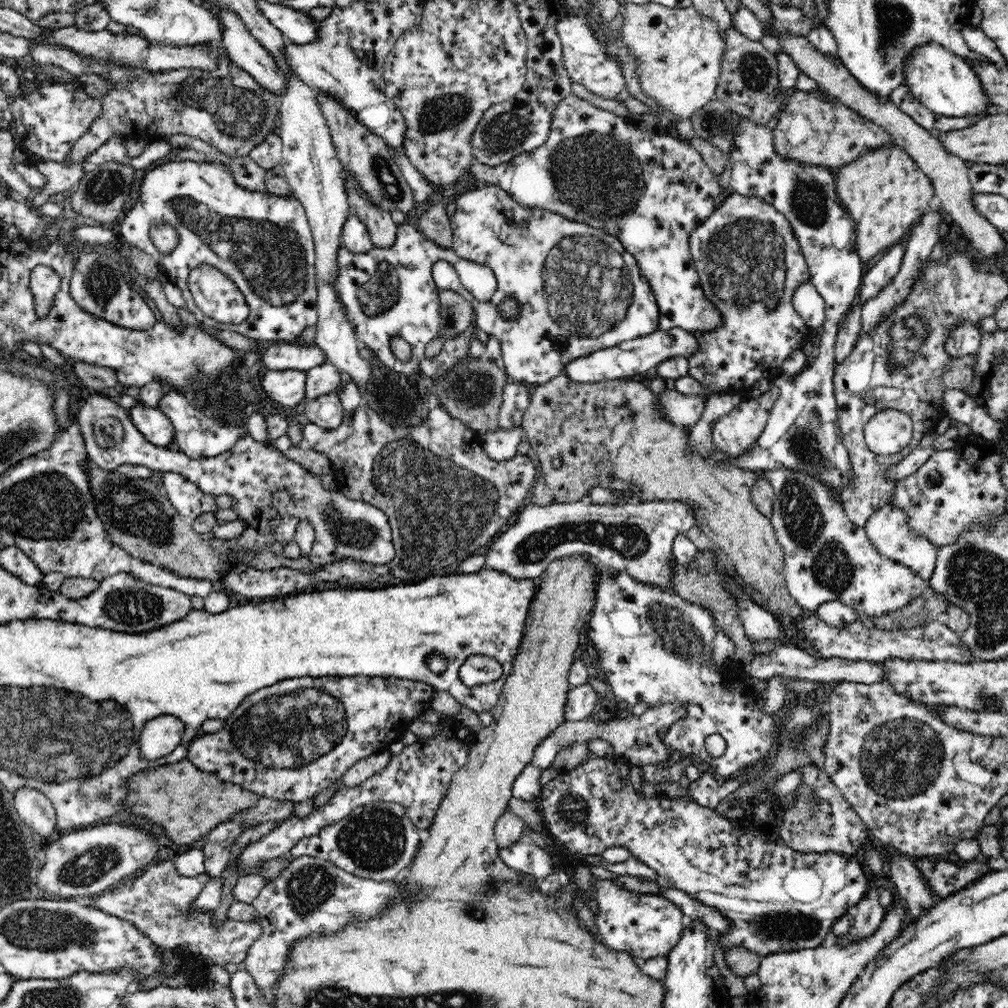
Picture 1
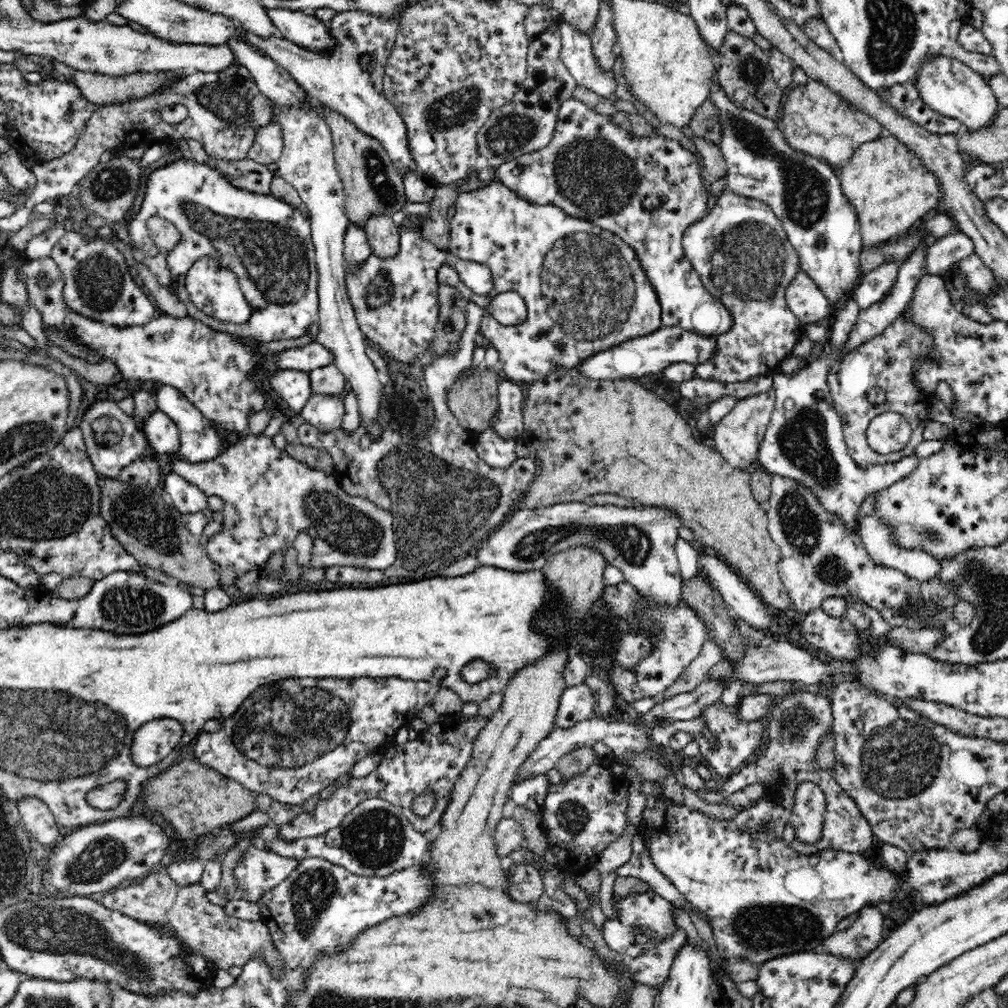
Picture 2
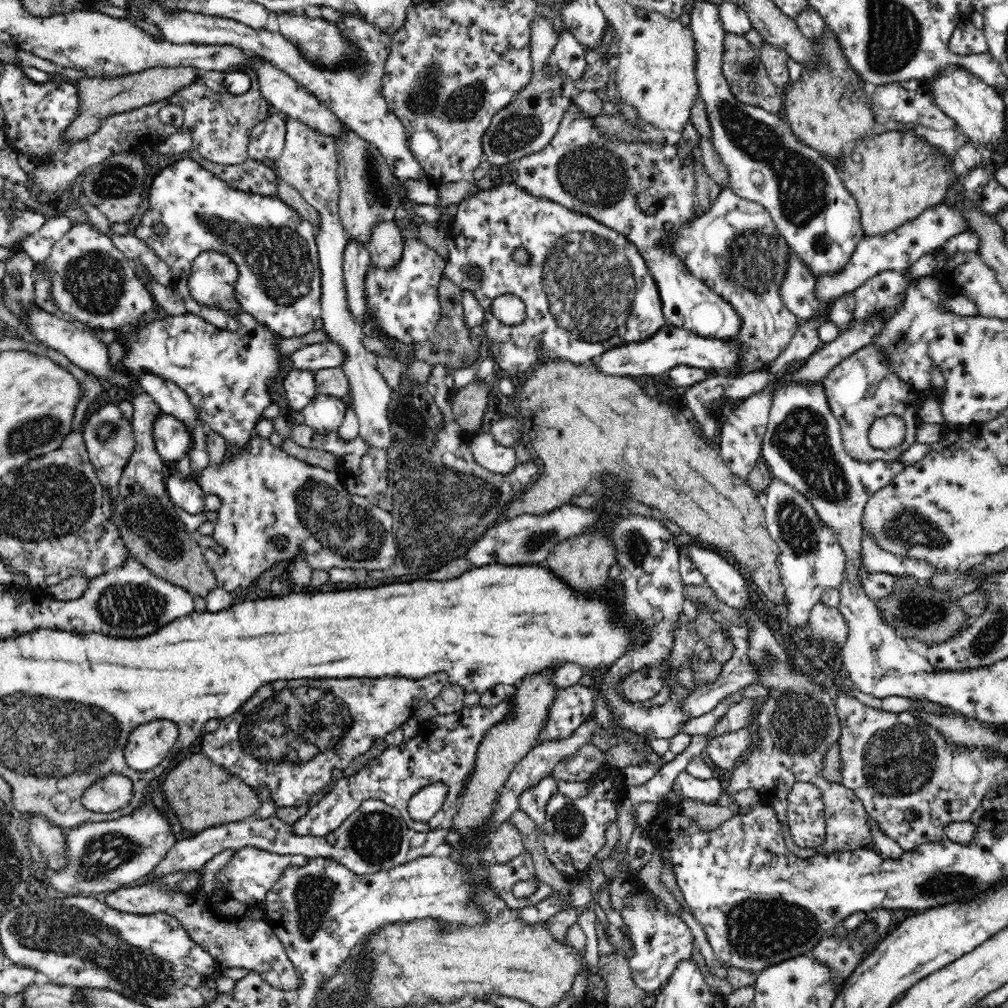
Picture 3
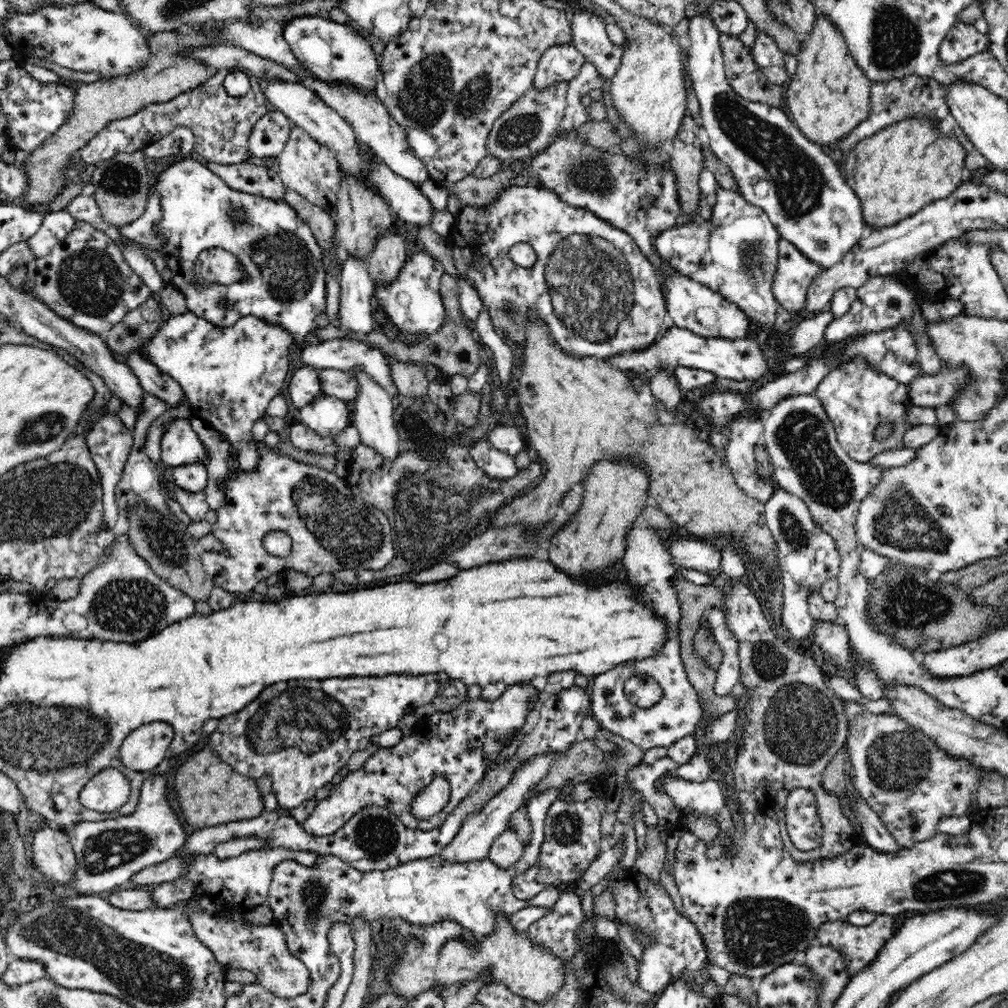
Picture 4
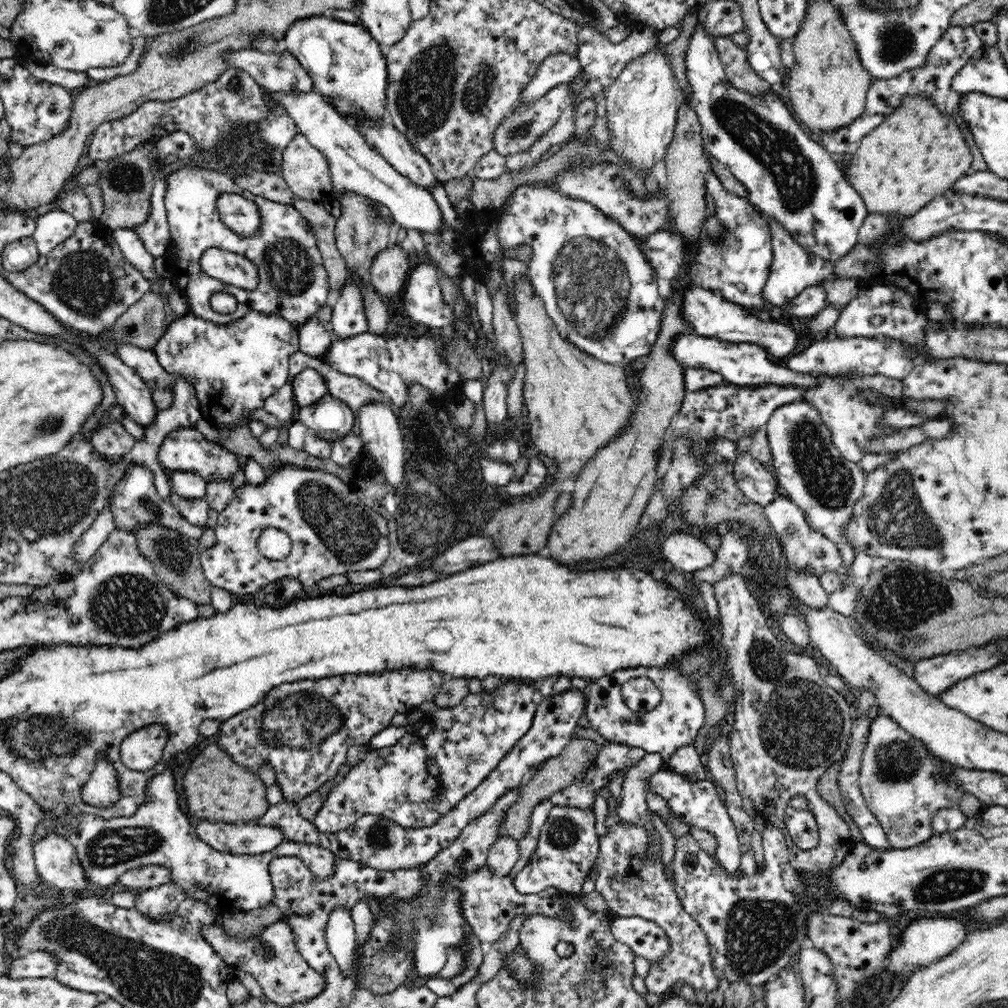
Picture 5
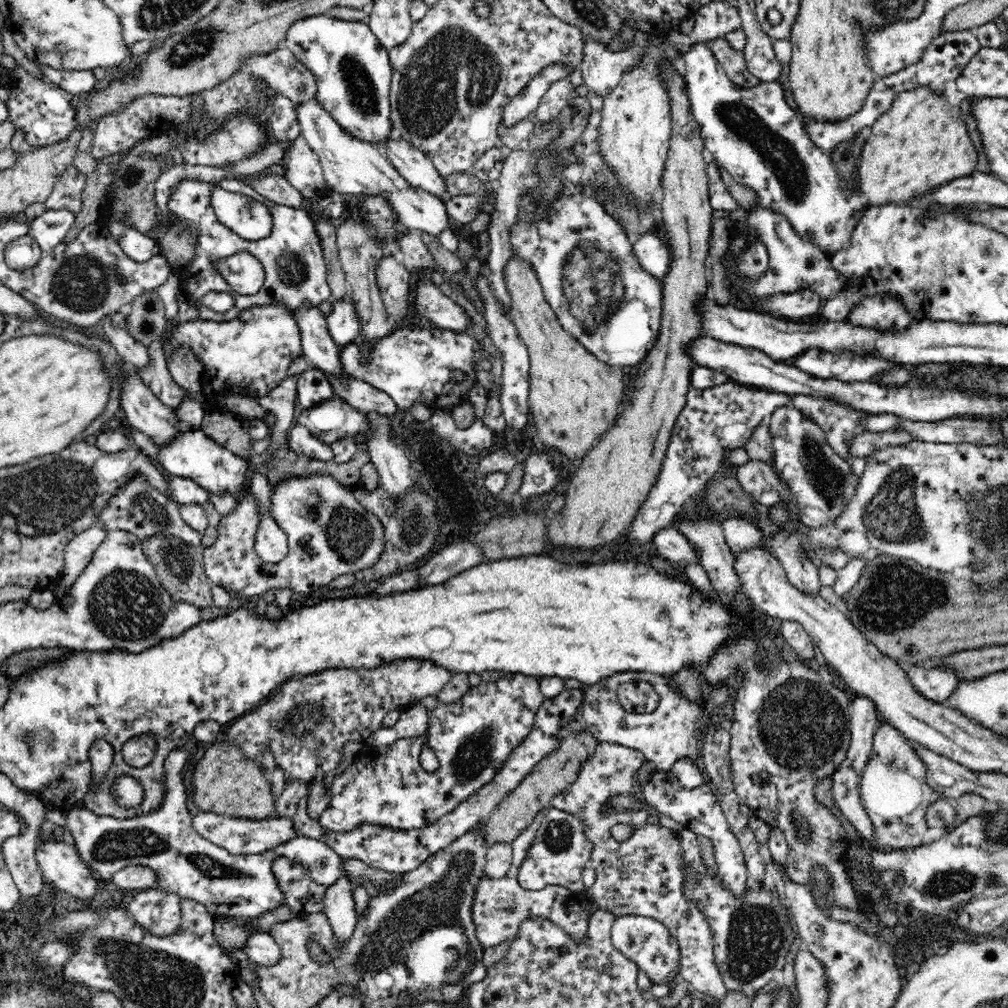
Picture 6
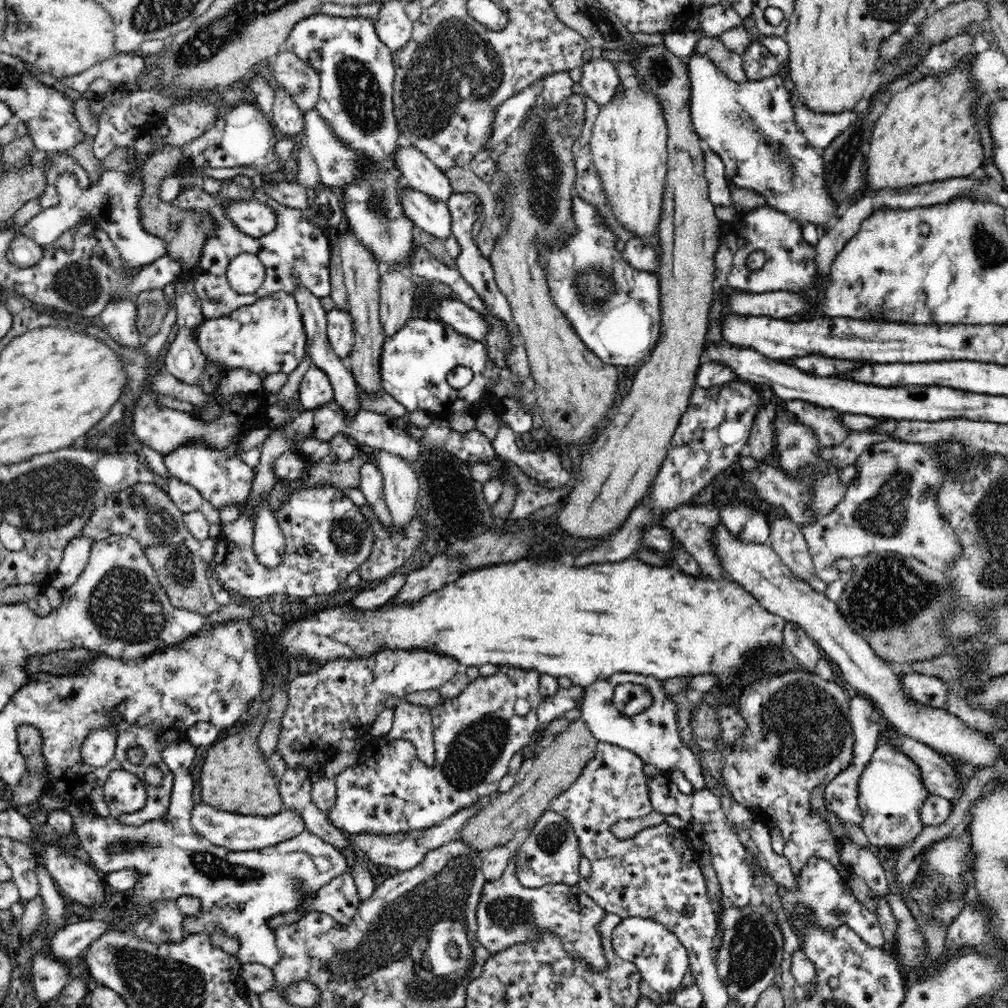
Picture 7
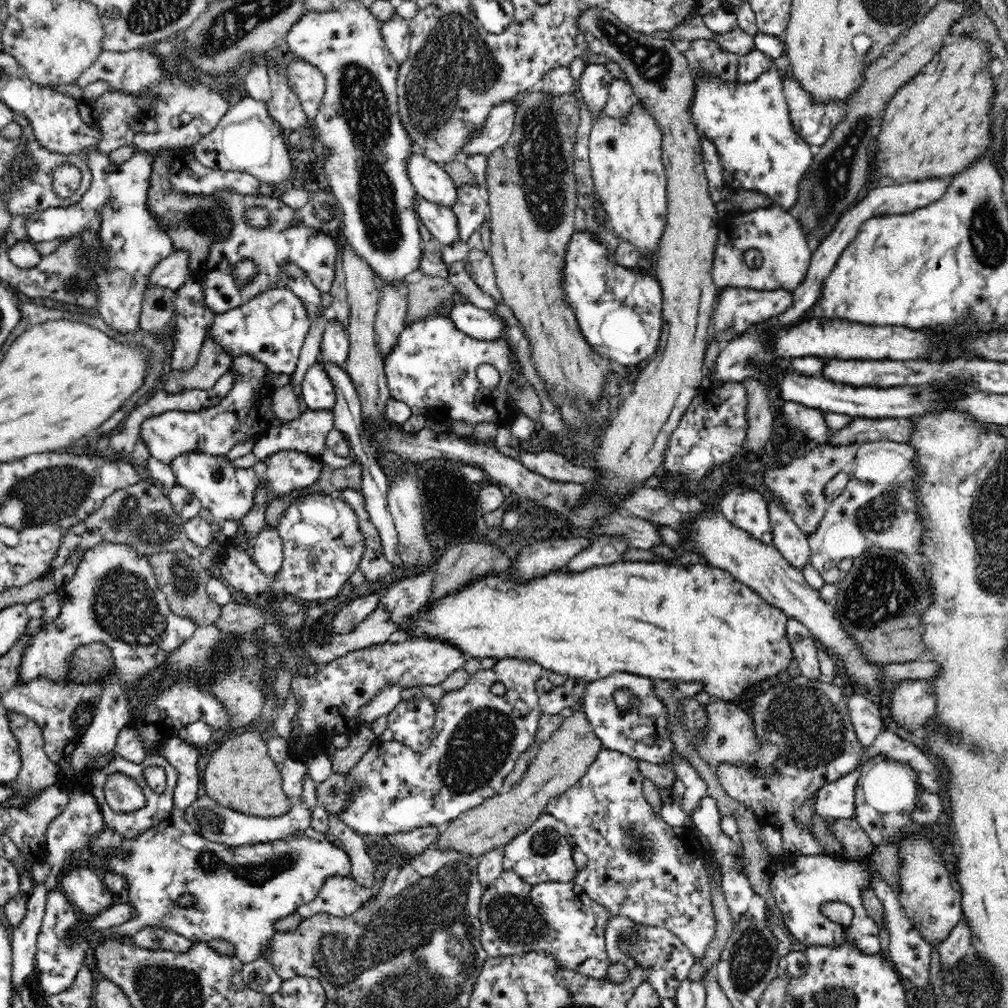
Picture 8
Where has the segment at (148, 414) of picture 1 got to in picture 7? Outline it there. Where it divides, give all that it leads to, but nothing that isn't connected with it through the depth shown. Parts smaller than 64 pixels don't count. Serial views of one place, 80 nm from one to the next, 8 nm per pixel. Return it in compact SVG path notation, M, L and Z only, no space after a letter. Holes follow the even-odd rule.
M197 440L173 450L170 456L164 457L164 462L170 477L190 484L190 487L202 494L204 501L208 501L218 511L224 506L234 506L241 510L247 506L256 470L240 460L232 446L216 451L206 447L202 440Z

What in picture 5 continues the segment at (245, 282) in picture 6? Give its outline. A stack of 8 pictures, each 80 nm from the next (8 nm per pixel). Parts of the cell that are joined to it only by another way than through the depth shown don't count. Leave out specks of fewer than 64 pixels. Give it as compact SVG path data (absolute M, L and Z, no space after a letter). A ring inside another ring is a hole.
M220 247L207 248L202 253L200 269L204 274L234 287L250 290L258 286L259 274L254 263L243 254Z

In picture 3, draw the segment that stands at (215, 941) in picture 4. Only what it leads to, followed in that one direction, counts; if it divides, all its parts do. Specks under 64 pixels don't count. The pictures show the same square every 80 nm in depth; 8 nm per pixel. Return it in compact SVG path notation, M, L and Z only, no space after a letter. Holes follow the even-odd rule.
M160 878L148 880L135 887L122 887L112 891L105 897L105 903L120 912L138 913L140 916L143 913L169 913L180 920L190 934L190 939L206 950L224 970L244 968L256 972L268 985L282 991L297 990L302 986L302 974L298 973L298 969L294 969L294 962L286 955L278 934L269 924L262 919L252 919L252 916L225 916L218 906L213 904L212 899L202 896L198 890L188 895L174 894L166 890L166 883Z

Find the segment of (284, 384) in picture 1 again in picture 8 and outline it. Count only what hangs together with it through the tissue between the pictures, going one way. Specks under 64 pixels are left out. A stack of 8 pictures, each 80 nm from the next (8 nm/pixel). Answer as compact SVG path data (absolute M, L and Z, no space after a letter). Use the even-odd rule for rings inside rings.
M321 362L313 364L301 383L300 394L307 409L316 411L332 411L337 402L337 393L329 373Z

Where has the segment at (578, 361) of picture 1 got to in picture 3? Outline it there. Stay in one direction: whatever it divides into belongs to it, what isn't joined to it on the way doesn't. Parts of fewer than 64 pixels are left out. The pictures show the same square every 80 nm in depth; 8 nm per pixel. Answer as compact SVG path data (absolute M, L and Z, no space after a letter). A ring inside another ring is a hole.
M666 324L645 341L625 344L621 347L611 348L601 354L594 363L601 372L608 376L657 376L666 370L685 364L687 367L702 368L704 370L718 371L725 376L742 376L741 352L742 344L734 340L722 340L698 336L684 328Z

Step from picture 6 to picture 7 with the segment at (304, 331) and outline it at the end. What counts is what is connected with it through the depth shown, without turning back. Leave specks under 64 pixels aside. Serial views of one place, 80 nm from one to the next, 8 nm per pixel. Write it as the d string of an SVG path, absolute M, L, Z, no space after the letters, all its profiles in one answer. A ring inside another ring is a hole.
M298 286L298 288L294 290L293 297L297 300L302 322L305 325L307 354L309 354L311 364L316 368L322 369L328 375L335 392L334 401L342 407L344 417L348 417L349 419L353 417L355 412L358 412L358 409L362 409L359 405L357 395L358 386L345 360L340 359L340 357L334 353L334 349L330 347L328 333L326 333L327 312L324 311L320 303L320 298L314 296L305 286Z

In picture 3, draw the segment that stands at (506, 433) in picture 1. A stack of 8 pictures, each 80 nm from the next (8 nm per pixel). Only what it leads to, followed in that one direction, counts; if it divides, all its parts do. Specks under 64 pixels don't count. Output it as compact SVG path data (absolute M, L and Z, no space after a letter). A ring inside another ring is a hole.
M490 432L475 434L470 448L478 465L489 472L510 474L518 464L515 448L502 446Z

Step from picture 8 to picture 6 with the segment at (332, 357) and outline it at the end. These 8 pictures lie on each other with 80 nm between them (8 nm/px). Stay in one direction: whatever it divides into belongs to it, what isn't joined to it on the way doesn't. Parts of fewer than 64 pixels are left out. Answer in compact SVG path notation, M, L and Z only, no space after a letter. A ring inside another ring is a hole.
M349 295L333 305L333 310L326 320L329 333L339 349L359 337L360 319L354 301L349 298Z

